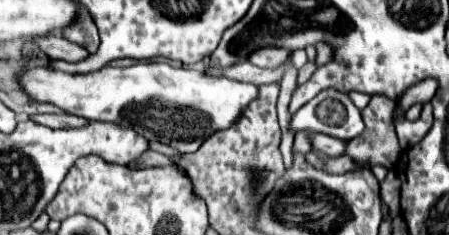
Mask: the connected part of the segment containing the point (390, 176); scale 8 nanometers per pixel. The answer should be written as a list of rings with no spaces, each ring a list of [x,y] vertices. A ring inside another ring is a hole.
[[[389,171],[381,183],[381,199],[389,209],[389,217],[395,219],[399,215],[399,177],[395,171]]]

